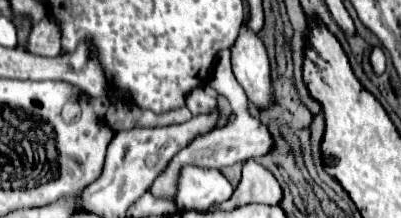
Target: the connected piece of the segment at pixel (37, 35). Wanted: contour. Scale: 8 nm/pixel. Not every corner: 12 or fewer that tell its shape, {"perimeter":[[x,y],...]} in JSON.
{"perimeter":[[53,16],[33,26],[27,50],[41,56],[63,52]]}

